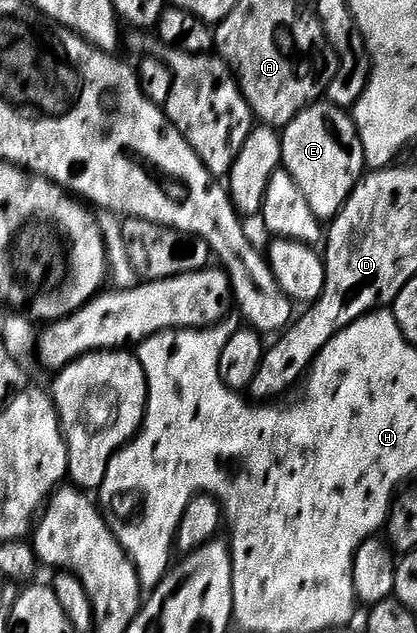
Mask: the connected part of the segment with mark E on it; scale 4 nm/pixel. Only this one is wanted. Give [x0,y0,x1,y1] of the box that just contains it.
[280,103,366,223]

